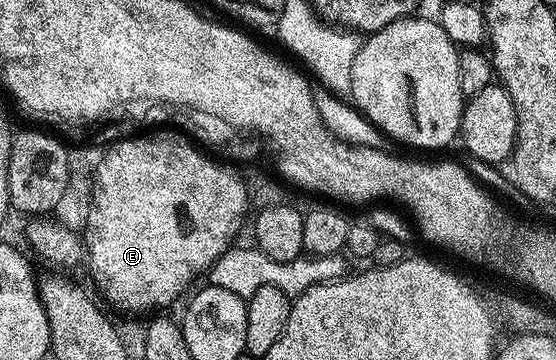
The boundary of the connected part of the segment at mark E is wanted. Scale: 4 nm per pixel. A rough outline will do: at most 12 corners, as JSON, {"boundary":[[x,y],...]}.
{"boundary":[[183,134],[101,154],[86,263],[116,311],[168,307],[250,211]]}

